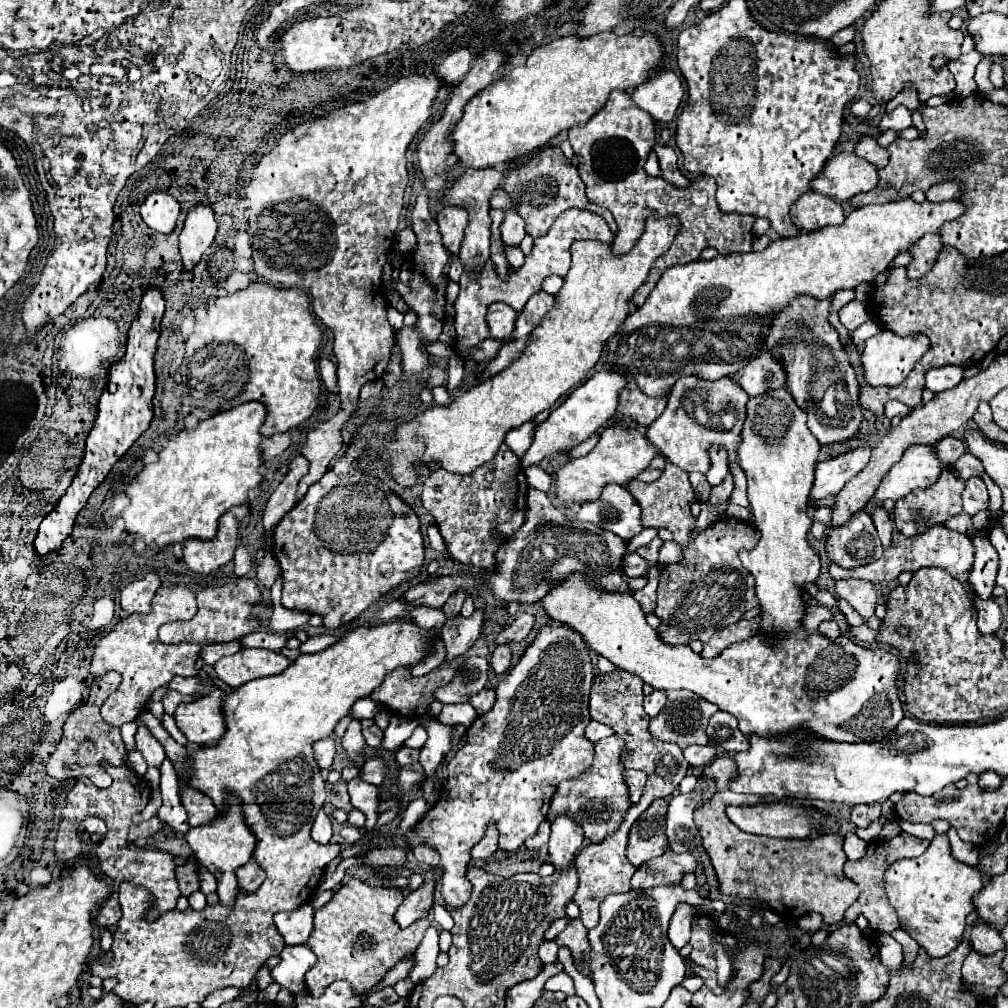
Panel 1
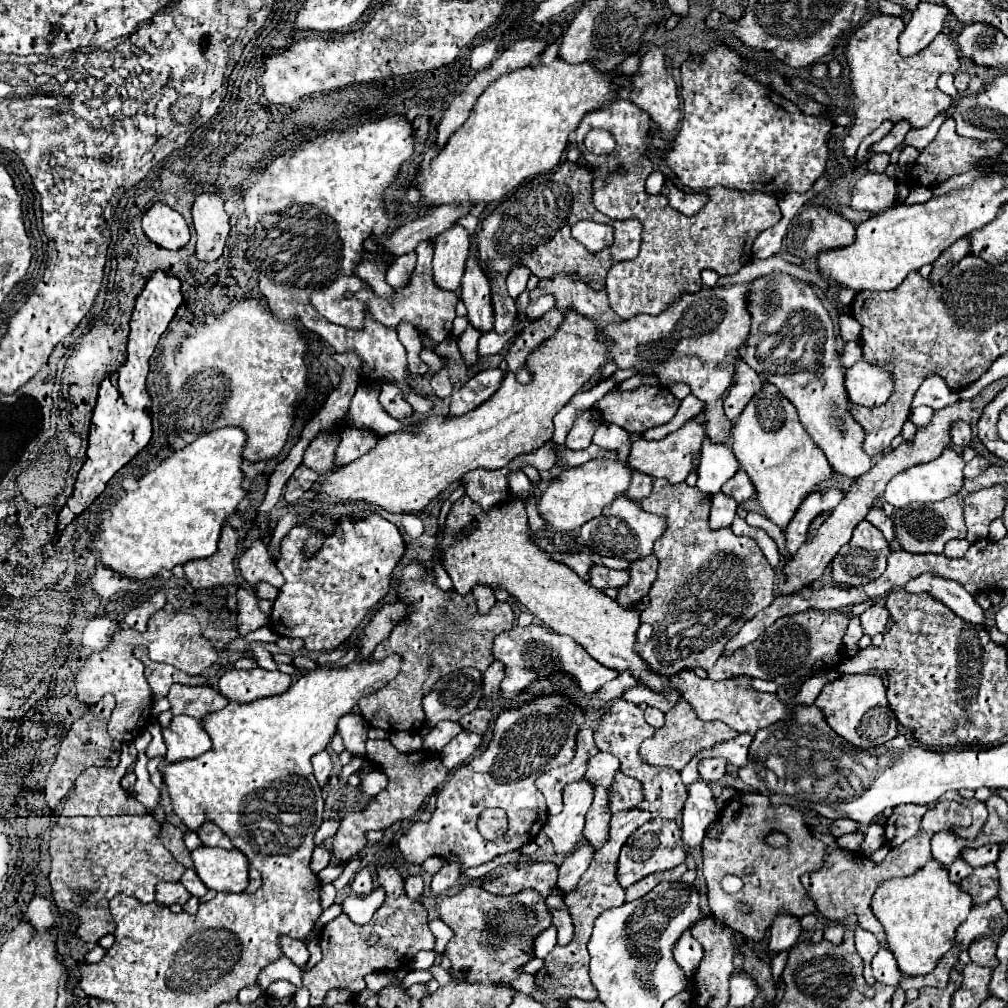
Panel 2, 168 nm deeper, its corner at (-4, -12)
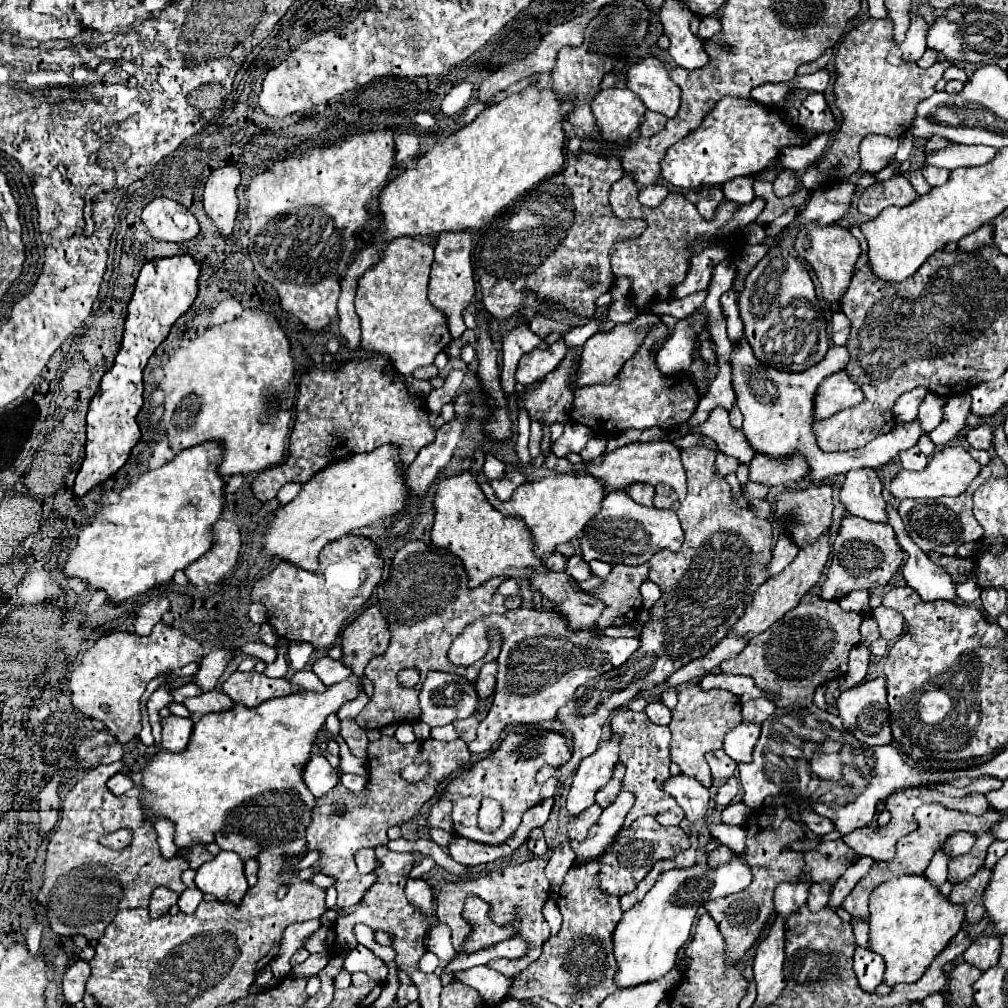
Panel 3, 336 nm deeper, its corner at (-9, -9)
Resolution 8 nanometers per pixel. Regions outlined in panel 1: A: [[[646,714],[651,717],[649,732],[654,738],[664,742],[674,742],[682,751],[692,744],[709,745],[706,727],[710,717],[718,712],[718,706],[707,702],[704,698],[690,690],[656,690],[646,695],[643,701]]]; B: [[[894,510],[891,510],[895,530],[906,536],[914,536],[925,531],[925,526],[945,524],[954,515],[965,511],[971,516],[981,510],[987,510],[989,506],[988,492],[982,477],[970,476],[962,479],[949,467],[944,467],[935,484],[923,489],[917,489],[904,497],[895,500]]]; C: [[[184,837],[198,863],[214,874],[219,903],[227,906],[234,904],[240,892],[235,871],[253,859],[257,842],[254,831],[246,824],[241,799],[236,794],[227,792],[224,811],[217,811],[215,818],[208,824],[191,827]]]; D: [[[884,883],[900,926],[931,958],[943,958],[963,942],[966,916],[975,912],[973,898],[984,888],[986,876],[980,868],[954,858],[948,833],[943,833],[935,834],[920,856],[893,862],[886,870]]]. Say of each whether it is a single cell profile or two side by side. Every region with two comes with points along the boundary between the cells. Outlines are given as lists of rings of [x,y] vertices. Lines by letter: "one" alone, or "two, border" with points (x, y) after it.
A: two, border (667, 691), (665, 703), (656, 715), (651, 717)
B: two, border (965, 479), (964, 487), (960, 493), (963, 510)
C: one
D: one

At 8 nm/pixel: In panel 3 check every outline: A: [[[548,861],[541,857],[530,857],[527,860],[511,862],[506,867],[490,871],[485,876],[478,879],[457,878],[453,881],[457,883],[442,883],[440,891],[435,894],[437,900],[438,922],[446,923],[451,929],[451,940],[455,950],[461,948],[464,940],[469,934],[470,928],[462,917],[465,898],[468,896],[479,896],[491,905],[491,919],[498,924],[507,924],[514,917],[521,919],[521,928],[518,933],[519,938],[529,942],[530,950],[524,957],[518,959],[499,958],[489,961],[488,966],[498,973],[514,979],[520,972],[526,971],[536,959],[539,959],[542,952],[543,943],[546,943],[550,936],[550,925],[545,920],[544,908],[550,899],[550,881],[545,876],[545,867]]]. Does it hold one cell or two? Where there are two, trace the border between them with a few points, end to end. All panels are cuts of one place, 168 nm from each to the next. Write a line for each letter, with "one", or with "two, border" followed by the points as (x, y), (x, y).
A: one

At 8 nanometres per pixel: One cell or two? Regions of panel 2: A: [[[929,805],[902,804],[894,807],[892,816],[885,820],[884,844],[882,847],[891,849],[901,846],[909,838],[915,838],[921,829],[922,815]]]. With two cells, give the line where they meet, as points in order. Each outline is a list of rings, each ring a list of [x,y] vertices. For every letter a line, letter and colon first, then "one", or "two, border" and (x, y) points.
A: one

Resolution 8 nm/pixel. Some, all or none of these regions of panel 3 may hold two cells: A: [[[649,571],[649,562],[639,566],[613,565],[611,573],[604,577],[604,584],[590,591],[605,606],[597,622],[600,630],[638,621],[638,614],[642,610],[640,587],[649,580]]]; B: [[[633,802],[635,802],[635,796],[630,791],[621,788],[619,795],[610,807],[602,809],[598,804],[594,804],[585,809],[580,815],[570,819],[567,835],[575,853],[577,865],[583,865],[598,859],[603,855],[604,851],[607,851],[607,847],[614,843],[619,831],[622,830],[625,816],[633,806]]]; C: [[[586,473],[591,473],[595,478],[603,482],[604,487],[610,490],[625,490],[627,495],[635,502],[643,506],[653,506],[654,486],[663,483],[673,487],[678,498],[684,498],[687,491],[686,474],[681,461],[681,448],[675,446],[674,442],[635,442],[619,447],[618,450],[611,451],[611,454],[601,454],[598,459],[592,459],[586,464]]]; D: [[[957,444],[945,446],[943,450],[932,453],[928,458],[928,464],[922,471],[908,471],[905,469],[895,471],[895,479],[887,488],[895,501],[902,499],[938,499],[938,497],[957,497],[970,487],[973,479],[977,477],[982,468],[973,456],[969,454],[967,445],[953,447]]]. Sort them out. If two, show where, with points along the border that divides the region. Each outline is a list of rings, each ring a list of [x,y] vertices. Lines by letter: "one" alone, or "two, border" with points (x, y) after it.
A: one
B: two, border (603, 809), (583, 840), (571, 839), (569, 841)
C: two, border (653, 486), (646, 482), (633, 482), (623, 489)
D: one

